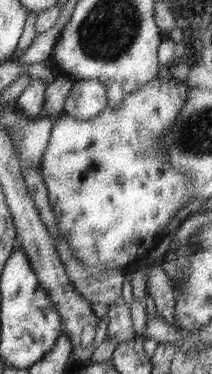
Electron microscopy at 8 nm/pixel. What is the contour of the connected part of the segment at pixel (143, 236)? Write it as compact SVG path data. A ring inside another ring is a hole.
M168 74L162 79L153 80L152 83L136 89L134 93L130 93L126 97L126 101L122 103L120 109L114 109L114 107L106 107L98 117L90 120L82 120L80 118L62 113L59 117L55 118L53 122L53 129L51 130L51 138L49 147L46 149L43 169L41 171L44 184L47 187L49 194L49 202L51 204L52 212L56 218L58 231L62 232L74 254L86 264L87 267L95 267L103 272L110 269L112 264L118 264L119 267L128 268L132 264L138 264L156 247L156 243L164 237L167 233L166 227L170 225L170 221L174 219L175 215L179 211L180 207L184 207L189 201L190 190L192 190L191 181L189 177L177 171L163 156L163 152L159 149L159 139L167 133L168 130L175 130L176 120L182 112L188 96L190 96L190 85L186 85L184 81L178 81L176 77Z

